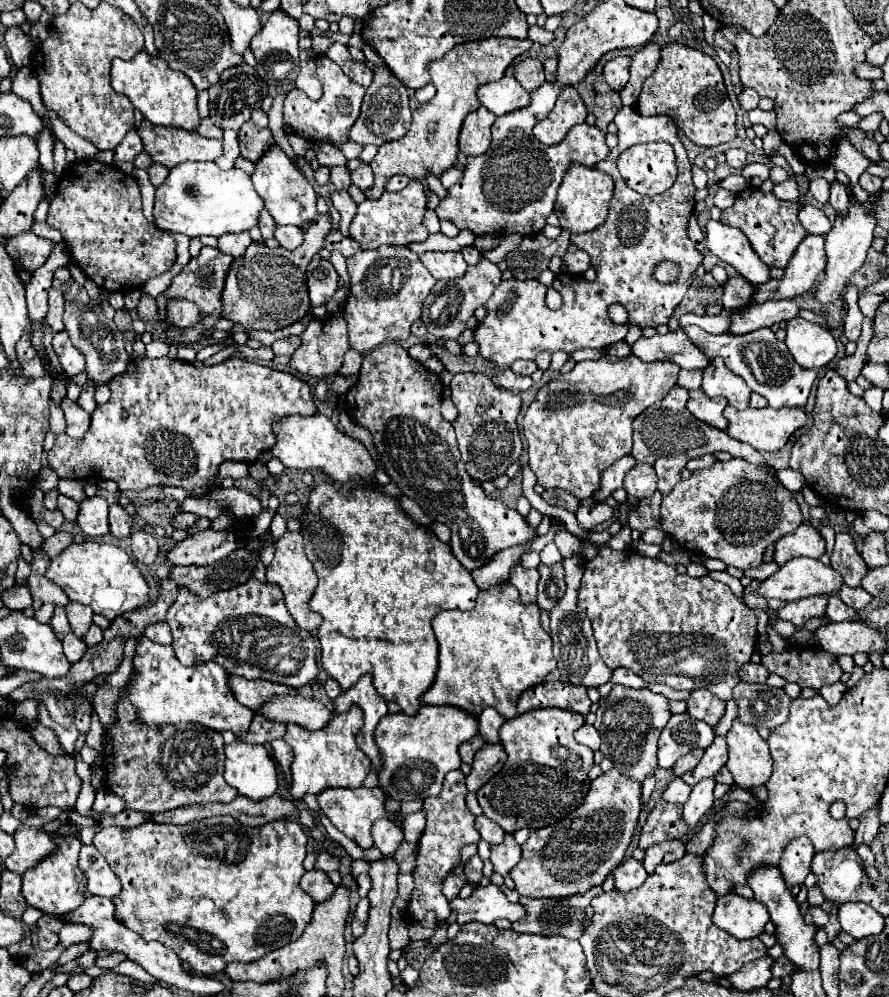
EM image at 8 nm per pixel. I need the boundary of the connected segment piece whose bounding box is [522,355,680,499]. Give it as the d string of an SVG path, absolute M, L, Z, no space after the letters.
M628 355L628 357L600 357L598 361L580 361L580 363L576 363L576 367L574 367L570 373L558 375L556 379L552 379L550 383L546 383L546 385L538 391L534 403L528 407L528 411L526 411L526 415L524 415L524 423L522 423L522 425L524 425L524 437L526 437L526 441L528 441L530 467L532 467L532 471L536 473L538 483L540 483L544 489L554 489L554 487L566 489L566 491L570 491L570 493L572 493L574 497L578 497L578 499L588 499L588 497L592 497L592 493L596 493L596 489L600 489L600 473L604 473L604 469L608 469L614 461L618 461L620 457L624 457L624 455L628 455L628 453L632 451L632 421L634 421L644 409L648 409L650 405L662 401L662 399L668 395L668 391L676 385L678 371L680 371L680 367L678 367L676 363L672 363L672 361L654 361L654 363L646 363L646 361L640 361L636 355Z

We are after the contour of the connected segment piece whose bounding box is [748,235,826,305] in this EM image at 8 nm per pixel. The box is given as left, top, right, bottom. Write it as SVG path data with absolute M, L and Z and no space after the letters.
M808 235L808 237L804 237L804 241L794 251L790 263L784 269L784 277L782 279L770 279L768 283L756 287L756 291L752 295L752 301L748 305L752 305L752 303L764 303L764 301L770 301L770 299L774 299L774 301L778 301L778 299L794 299L794 297L802 295L802 293L810 291L816 285L816 281L820 279L820 273L824 273L824 269L826 269L824 237L820 237L820 235Z

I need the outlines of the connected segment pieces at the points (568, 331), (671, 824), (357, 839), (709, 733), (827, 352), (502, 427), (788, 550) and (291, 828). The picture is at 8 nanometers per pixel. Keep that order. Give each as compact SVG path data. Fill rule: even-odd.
M622 107L616 113L614 123L618 127L618 145L612 149L608 159L596 165L616 183L608 219L604 221L604 225L600 225L600 229L594 229L592 233L580 233L570 237L572 245L584 249L590 255L596 279L588 281L563 272L556 275L552 287L562 295L562 307L558 311L546 307L545 298L549 287L536 279L502 281L486 303L488 317L474 331L474 339L480 345L480 357L496 363L496 367L500 369L510 367L516 359L534 359L540 351L554 353L562 349L574 353L576 349L584 347L606 349L612 343L624 341L630 325L638 325L640 329L644 329L668 323L674 309L680 305L684 293L688 291L696 267L702 263L702 253L694 247L686 233L688 217L694 213L696 187L692 183L692 163L688 161L686 149L678 139L676 123L664 115L644 117L636 113L634 107ZM659 141L665 141L674 147L674 155L678 159L678 179L674 187L670 187L666 193L660 193L656 197L644 197L632 191L620 177L616 157L632 145ZM664 259L676 261L682 267L680 279L668 285L662 285L652 277L654 267ZM510 291L514 291L518 297L514 305L504 315L500 315L498 307L508 301ZM612 303L620 303L626 307L626 325L616 325L608 317L608 305Z
M658 801L642 827L638 845L642 849L648 849L654 843L682 839L684 835L686 835L686 823L682 821L682 807L668 801Z
M378 787L366 789L324 789L324 793L316 795L320 809L326 813L326 817L336 825L338 831L342 831L348 839L352 839L358 847L370 849L372 847L372 837L370 837L370 827L376 819L388 817L384 811L384 793Z
M688 713L672 715L658 741L658 765L670 769L688 751L708 749L714 737L714 729L704 721L688 717Z
M796 317L788 321L786 331L788 351L804 369L820 369L836 357L836 339L828 329Z
M480 373L454 375L450 389L452 389L452 401L458 409L458 417L452 425L456 431L466 471L478 485L484 481L494 481L496 477L504 475L504 471L522 453L522 441L516 425L522 399L520 395L508 389L496 387L488 375Z
M802 523L796 531L784 535L780 541L776 541L774 561L782 567L786 561L794 557L814 557L820 559L824 553L824 539L820 537L818 529L814 529L810 523Z
M222 815L222 817L208 817L202 821L194 821L194 823L186 823L186 825L158 825L158 823L142 823L138 827L132 829L120 829L120 827L104 827L94 835L94 847L106 857L110 869L120 877L122 881L122 891L118 893L114 901L114 917L116 921L120 921L124 927L140 933L146 941L160 941L162 945L170 947L180 961L190 963L190 967L194 969L194 973L198 975L218 975L226 969L228 963L232 961L240 961L240 963L252 963L258 961L260 957L264 957L266 953L280 949L284 945L288 945L290 941L296 941L302 931L306 929L306 925L312 919L312 911L314 911L314 901L310 899L308 893L304 893L300 889L300 877L304 875L304 867L302 861L306 857L306 843L308 843L308 835L304 831L304 827L294 821L294 819L280 819L280 821L270 821L262 827L248 827L242 825L240 821L236 821L230 815ZM196 851L214 851L214 857L206 857L206 855L198 855Z

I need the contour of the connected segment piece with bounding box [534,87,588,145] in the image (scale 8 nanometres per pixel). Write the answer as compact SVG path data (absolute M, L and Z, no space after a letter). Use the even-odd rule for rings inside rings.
M566 87L560 93L550 115L534 127L534 137L544 145L556 145L574 125L584 123L586 115L588 111L578 91L574 87Z

